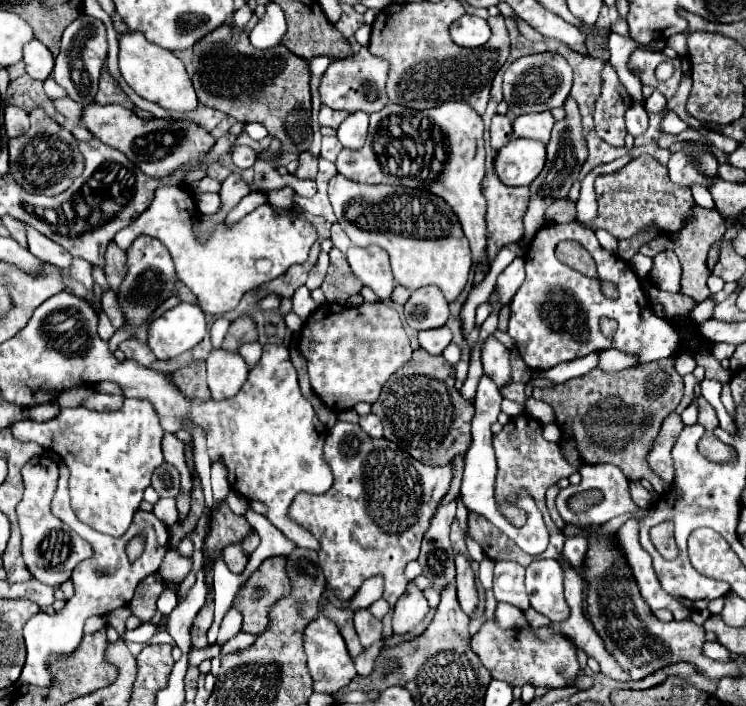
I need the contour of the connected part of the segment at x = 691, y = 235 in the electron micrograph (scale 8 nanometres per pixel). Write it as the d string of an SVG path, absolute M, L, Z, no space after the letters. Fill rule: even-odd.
M693 205L691 207L691 215L687 217L687 223L677 231L673 233L669 239L671 239L671 245L673 245L673 251L677 253L679 261L681 261L681 293L685 295L691 295L695 301L703 301L707 299L711 293L707 289L707 277L711 275L709 267L707 267L707 253L711 249L713 243L717 243L725 233L725 219L715 211L715 209L705 209L701 205Z

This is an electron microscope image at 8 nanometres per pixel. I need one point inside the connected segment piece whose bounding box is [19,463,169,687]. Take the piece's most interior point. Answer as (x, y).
(106, 581)

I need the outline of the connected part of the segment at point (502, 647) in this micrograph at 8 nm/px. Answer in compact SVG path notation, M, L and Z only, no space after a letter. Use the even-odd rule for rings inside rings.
M497 619L483 623L483 627L471 637L471 649L479 655L481 663L489 669L493 679L505 681L511 687L523 687L531 683L545 689L563 689L579 675L577 647L549 627L513 627L501 629Z

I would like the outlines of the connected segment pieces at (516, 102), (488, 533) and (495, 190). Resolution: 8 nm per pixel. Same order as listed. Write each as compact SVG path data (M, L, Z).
M545 51L537 55L519 57L507 67L503 75L503 95L513 115L533 113L533 111L539 113L539 111L549 111L553 107L561 107L571 91L571 83L573 83L573 71L567 59Z
M483 515L467 517L467 535L475 539L483 547L483 553L491 557L493 561L509 559L527 567L535 559L533 555L519 551L519 547L505 533L501 533L495 525L491 525Z
M493 169L483 179L483 195L487 199L487 263L493 263L501 247L519 241L523 237L523 215L527 211L529 203L529 187L509 187L499 181L499 177L493 173Z

